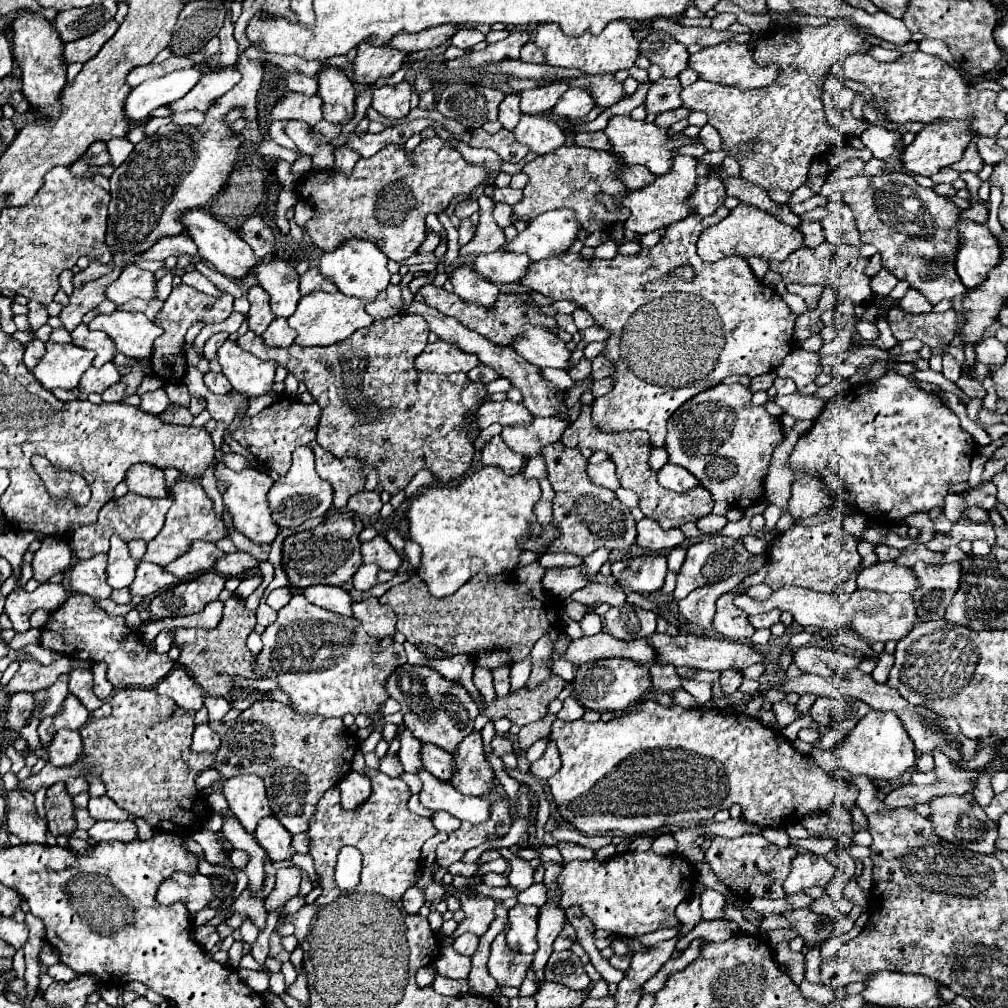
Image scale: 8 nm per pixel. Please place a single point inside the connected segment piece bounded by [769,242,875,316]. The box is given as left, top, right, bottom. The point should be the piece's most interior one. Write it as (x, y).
(841, 267)

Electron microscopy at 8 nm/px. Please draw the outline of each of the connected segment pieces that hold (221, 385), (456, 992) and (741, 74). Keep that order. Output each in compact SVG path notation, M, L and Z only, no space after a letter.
M207 372L205 374L205 386L213 392L213 394L227 394L231 390L229 380L225 378L225 374L215 374L215 372Z
M437 973L434 990L443 996L461 996L468 993L468 980L455 980L441 976Z
M723 42L719 46L707 46L699 50L697 54L691 54L689 68L695 70L701 80L719 82L727 86L739 86L739 88L763 88L763 86L769 86L779 76L779 64L759 66L753 60L753 48L749 44L737 44L737 42Z

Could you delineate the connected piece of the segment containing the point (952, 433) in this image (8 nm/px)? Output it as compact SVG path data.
M887 370L877 382L857 384L857 386L853 386L847 394L843 394L843 396L839 396L839 398L827 400L825 406L823 406L823 412L821 412L819 418L815 420L813 428L811 428L807 434L803 434L803 436L799 438L799 442L795 444L795 448L793 448L791 456L789 456L787 466L791 468L791 472L793 472L795 476L799 476L799 474L815 476L817 480L825 482L839 498L841 498L841 496L843 496L843 498L847 496L847 502L855 504L863 514L867 514L869 518L879 518L879 524L883 523L884 526L885 523L887 523L887 527L889 527L891 526L891 520L904 519L905 516L913 514L913 512L929 512L931 508L941 508L941 510L943 510L943 506L945 506L945 496L949 494L949 486L967 480L969 470L971 470L971 458L973 458L971 452L975 452L975 450L977 450L975 440L961 428L959 418L941 402L941 398L939 398L937 394L929 394L929 392L925 392L925 390L913 386L905 376L897 374L895 370Z

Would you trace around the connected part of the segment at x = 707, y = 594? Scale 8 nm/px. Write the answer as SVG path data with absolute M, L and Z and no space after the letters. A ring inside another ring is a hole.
M755 556L745 574L733 574L731 578L727 580L721 580L717 584L711 584L711 586L703 586L703 588L697 588L693 590L687 598L679 600L677 602L677 610L679 610L679 616L683 616L687 622L695 624L697 628L703 628L703 630L711 630L711 622L713 622L713 616L715 616L715 602L721 594L725 592L731 592L733 588L737 588L737 584L747 576L747 574L753 574L757 572L761 566L763 566L765 558L763 556Z

